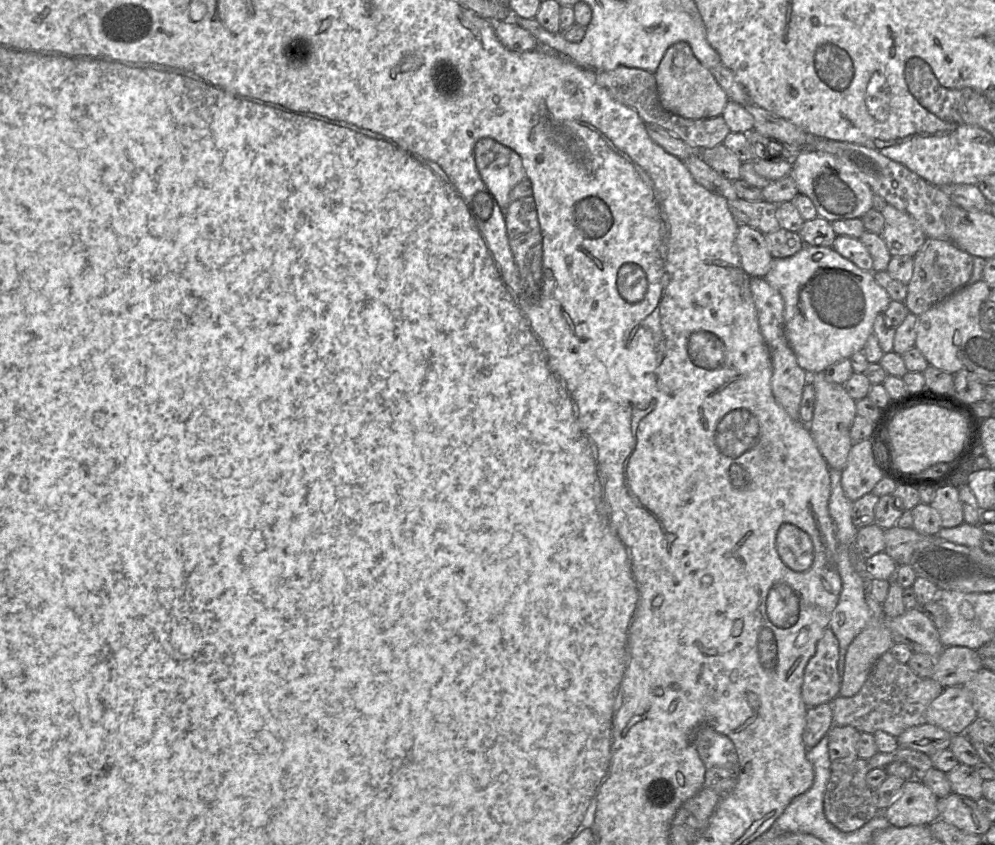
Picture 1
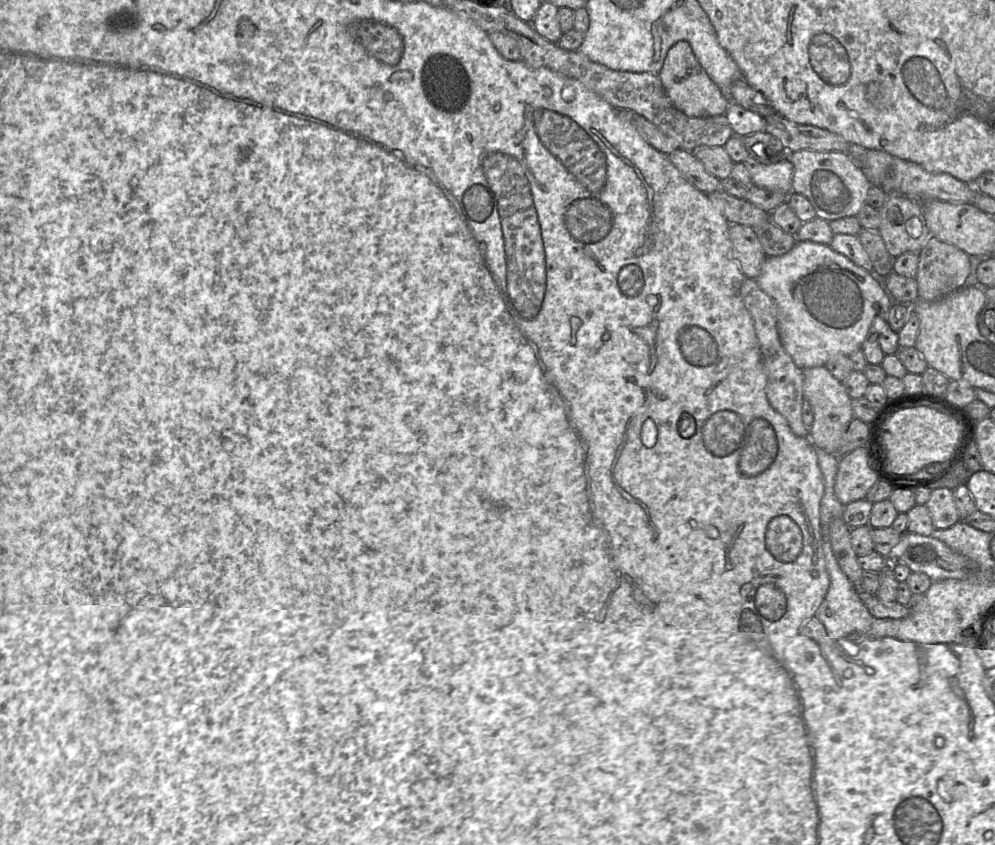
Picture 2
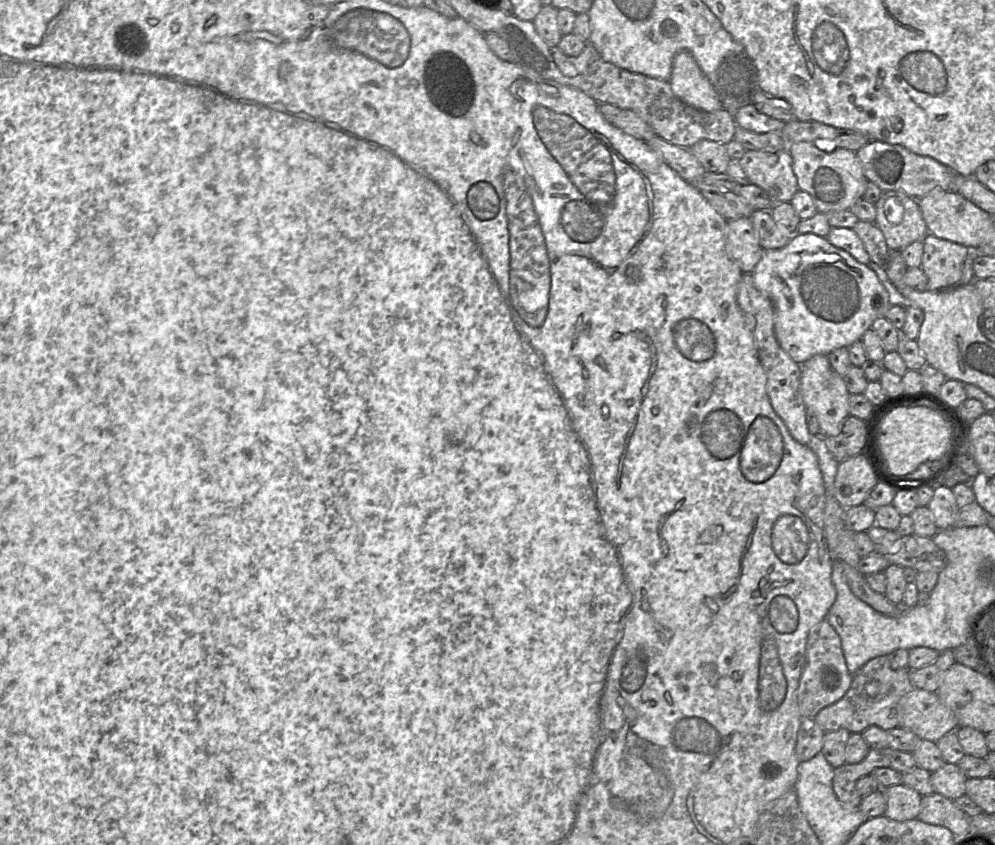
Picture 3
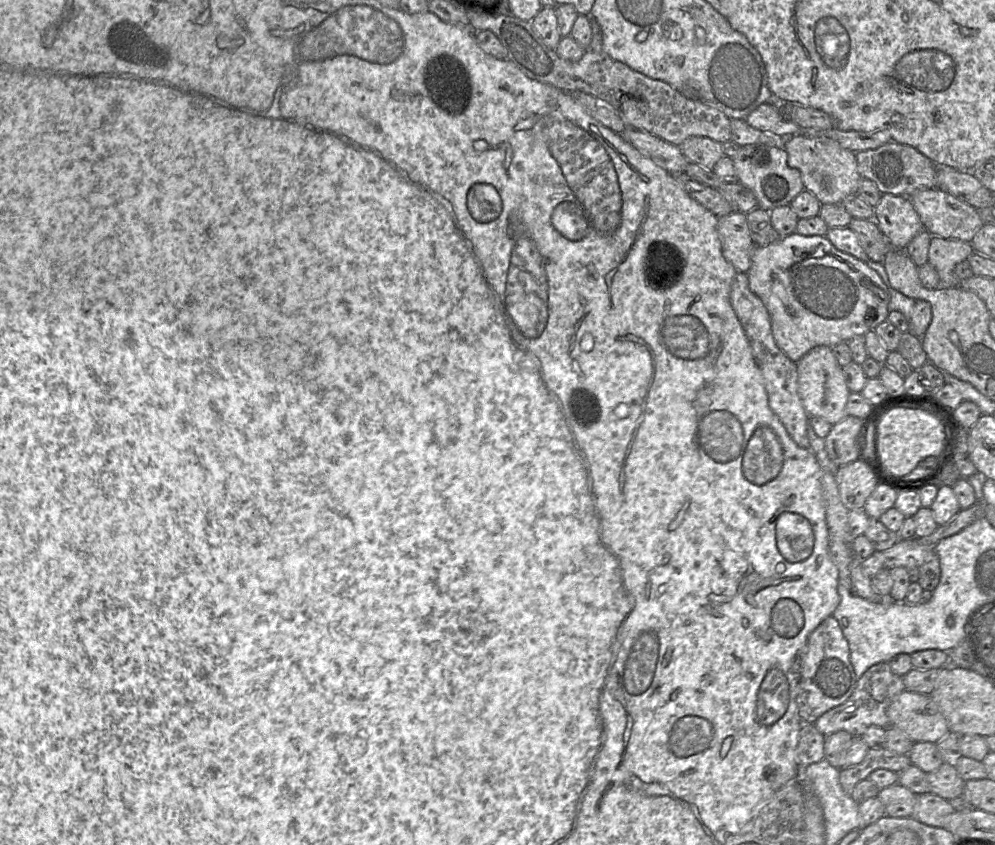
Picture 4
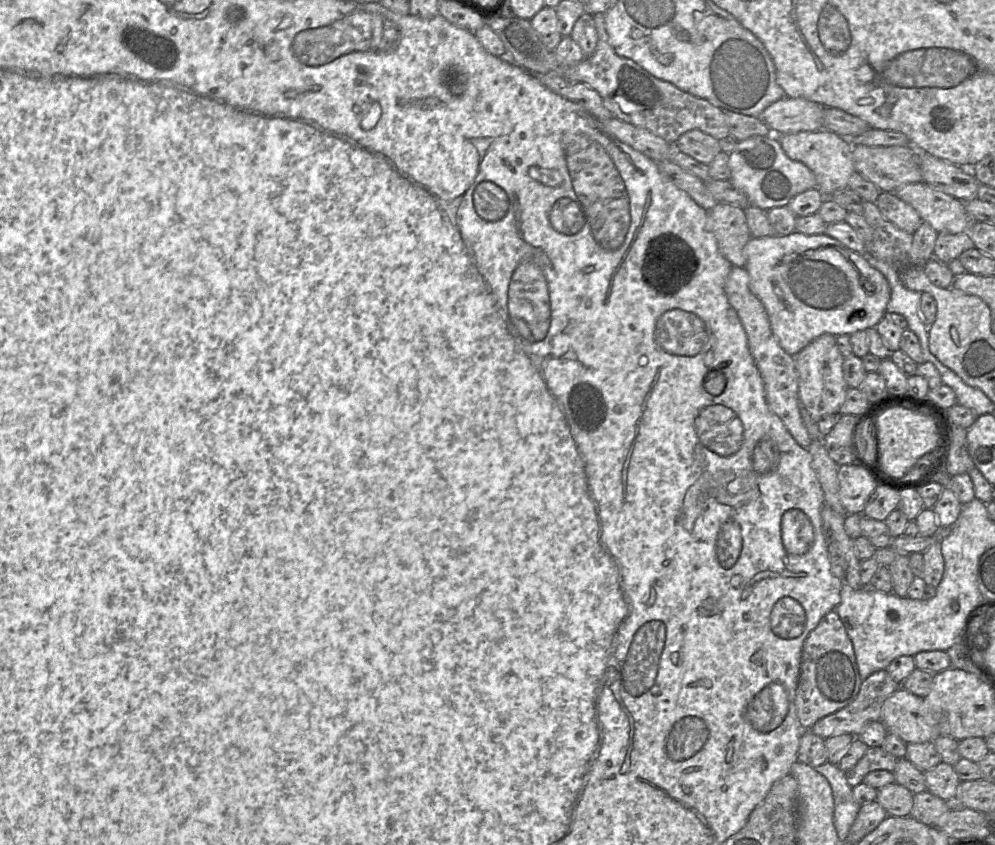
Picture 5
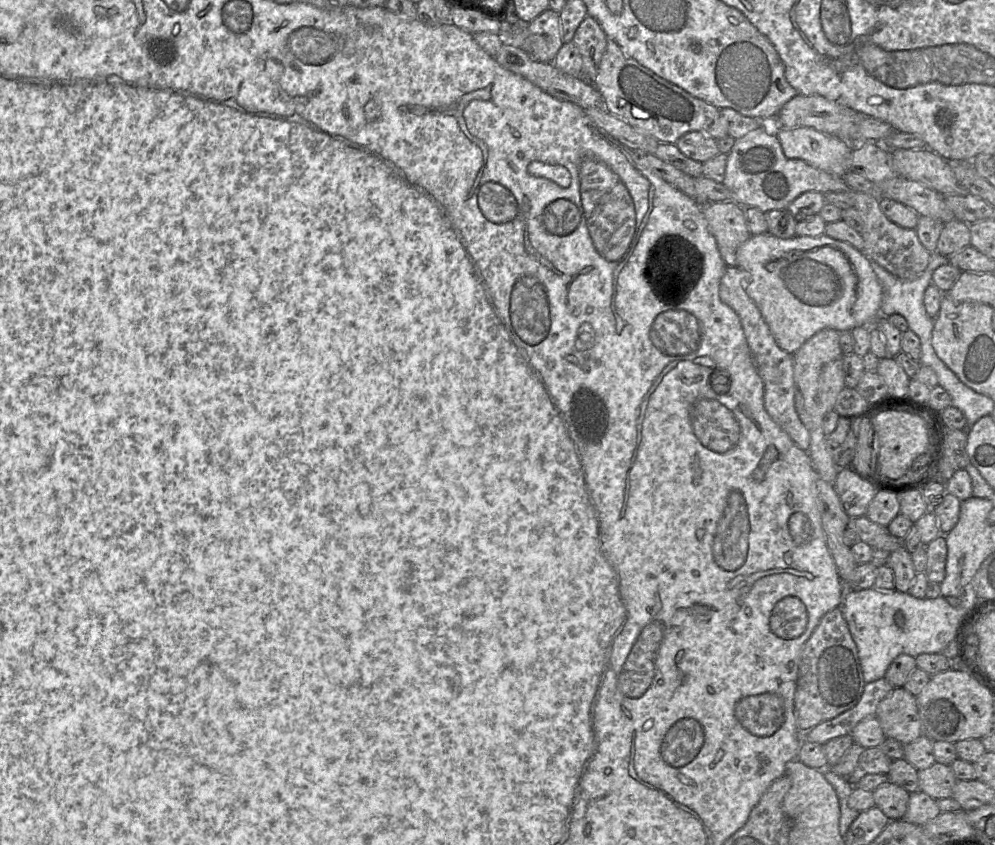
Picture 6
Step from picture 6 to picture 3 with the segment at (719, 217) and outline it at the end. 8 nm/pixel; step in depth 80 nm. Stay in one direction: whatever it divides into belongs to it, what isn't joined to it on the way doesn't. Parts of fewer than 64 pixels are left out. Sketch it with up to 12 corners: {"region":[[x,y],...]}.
{"region":[[750,218],[727,221],[726,251],[751,274],[764,249]]}

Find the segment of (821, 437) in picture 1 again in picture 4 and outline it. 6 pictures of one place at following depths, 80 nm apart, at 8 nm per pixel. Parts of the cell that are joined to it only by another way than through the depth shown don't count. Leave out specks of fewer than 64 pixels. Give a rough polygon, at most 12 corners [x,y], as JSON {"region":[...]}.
{"region":[[817,346],[797,363],[809,416],[834,425],[850,391],[832,349]]}

